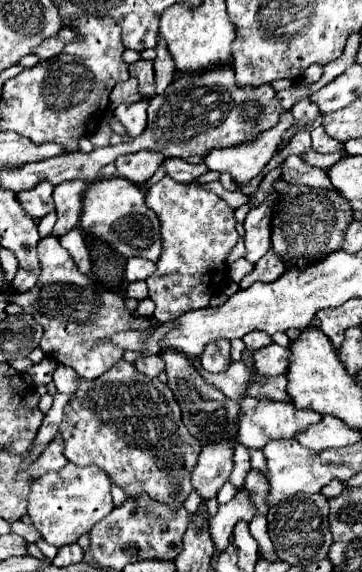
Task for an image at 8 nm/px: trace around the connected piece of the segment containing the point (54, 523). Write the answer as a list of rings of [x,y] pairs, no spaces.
[[[69,462],[59,472],[47,472],[31,484],[27,514],[49,544],[57,548],[73,544],[113,510],[111,486],[111,478],[99,466],[77,466]]]

